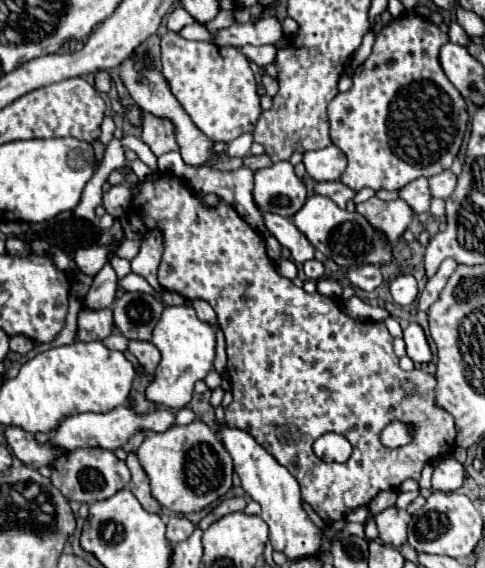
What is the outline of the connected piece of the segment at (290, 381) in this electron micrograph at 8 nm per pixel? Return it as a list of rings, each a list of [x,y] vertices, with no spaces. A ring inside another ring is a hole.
[[[155,173],[151,179],[147,181],[141,181],[137,183],[137,193],[133,195],[133,201],[131,201],[131,209],[135,213],[139,213],[143,225],[147,231],[153,231],[153,229],[159,229],[163,233],[163,245],[165,245],[165,251],[163,251],[163,261],[161,261],[161,267],[159,267],[159,285],[167,291],[177,291],[179,295],[183,297],[199,297],[203,301],[207,301],[213,311],[217,313],[217,321],[219,325],[223,327],[223,333],[225,333],[225,339],[227,339],[227,357],[229,357],[229,363],[227,363],[227,373],[229,373],[229,379],[231,379],[231,391],[233,391],[233,401],[231,405],[225,407],[225,421],[231,425],[231,427],[239,427],[247,433],[251,433],[261,445],[265,445],[265,449],[269,449],[269,453],[273,453],[273,457],[283,465],[287,467],[287,471],[299,481],[299,487],[301,487],[301,497],[303,501],[307,501],[319,517],[323,519],[341,519],[345,517],[347,513],[351,513],[353,509],[357,507],[365,507],[371,503],[371,499],[375,495],[379,495],[381,491],[387,491],[387,489],[393,489],[393,487],[399,487],[405,479],[419,479],[421,475],[421,469],[427,461],[433,461],[433,459],[439,459],[447,453],[451,453],[455,449],[455,423],[453,423],[453,415],[447,413],[445,409],[439,409],[435,405],[435,395],[433,395],[433,389],[435,389],[435,377],[429,375],[429,373],[423,373],[423,371],[403,371],[399,367],[399,357],[395,355],[393,351],[393,337],[391,333],[387,331],[385,323],[365,323],[365,321],[357,321],[357,319],[351,319],[349,315],[345,315],[339,305],[329,299],[329,297],[323,297],[319,293],[313,293],[309,295],[307,291],[303,291],[301,287],[295,287],[289,279],[281,277],[275,269],[275,263],[269,261],[267,257],[267,251],[265,251],[265,241],[259,237],[259,233],[255,229],[251,229],[243,219],[241,215],[225,201],[219,199],[217,205],[209,207],[203,203],[203,199],[191,189],[187,187],[179,177],[173,177],[169,173]],[[405,379],[411,379],[415,381],[417,389],[413,393],[413,397],[405,397],[403,391],[401,391],[401,381]],[[391,421],[403,421],[403,423],[415,423],[419,429],[415,431],[413,435],[413,441],[405,447],[399,447],[399,449],[387,449],[385,445],[381,445],[379,441],[379,433],[381,429],[391,423]],[[325,433],[339,433],[343,437],[347,437],[347,441],[353,445],[353,455],[345,461],[345,463],[325,463],[321,461],[319,457],[315,457],[313,453],[313,441],[319,439],[321,435]]]

